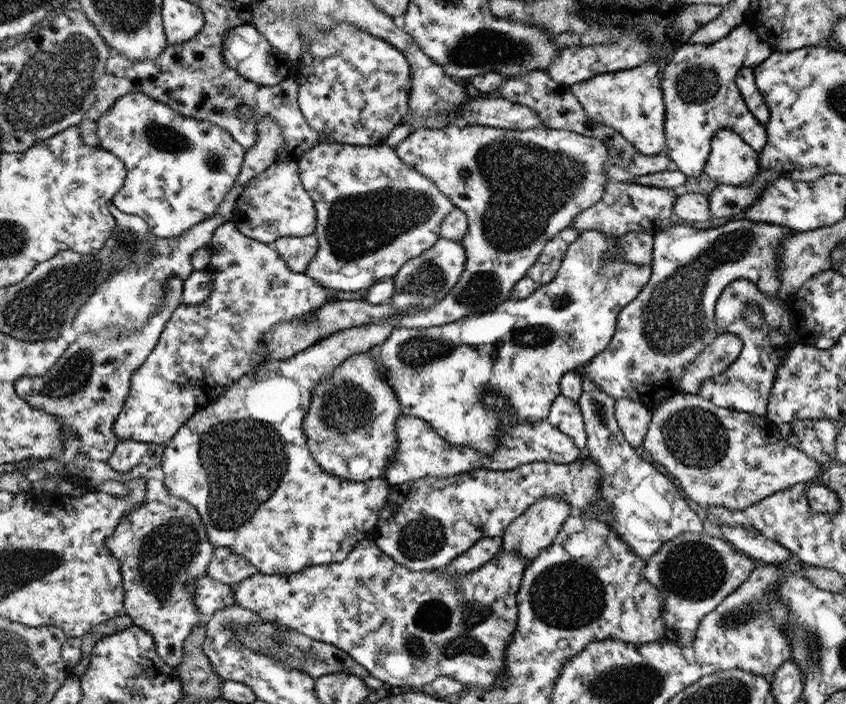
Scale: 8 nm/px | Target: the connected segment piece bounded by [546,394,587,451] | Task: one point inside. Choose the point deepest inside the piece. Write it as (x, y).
(565, 414)

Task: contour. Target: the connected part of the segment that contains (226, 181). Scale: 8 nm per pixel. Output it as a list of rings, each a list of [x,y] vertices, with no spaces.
[[[128,93],[116,100],[108,114],[100,118],[96,133],[99,134],[99,148],[114,153],[127,167],[126,182],[110,203],[122,212],[143,217],[150,233],[160,238],[176,238],[216,215],[228,191],[235,186],[247,157],[246,149],[228,129],[176,112],[142,93]]]

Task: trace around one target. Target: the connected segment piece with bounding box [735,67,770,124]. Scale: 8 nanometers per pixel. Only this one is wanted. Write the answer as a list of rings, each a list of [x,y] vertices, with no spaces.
[[[746,67],[739,70],[735,81],[752,115],[760,123],[766,124],[770,118],[768,103],[764,101],[764,95],[762,95],[761,90],[758,90],[754,78],[754,67]]]

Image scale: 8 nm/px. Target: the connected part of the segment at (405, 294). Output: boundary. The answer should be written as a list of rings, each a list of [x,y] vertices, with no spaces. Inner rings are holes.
[[[439,238],[428,250],[420,253],[420,256],[408,260],[394,274],[396,292],[389,304],[396,307],[396,311],[404,311],[404,313],[430,309],[452,291],[464,272],[466,262],[464,247],[459,241]]]

